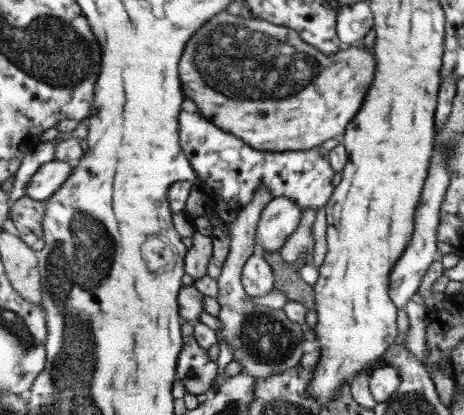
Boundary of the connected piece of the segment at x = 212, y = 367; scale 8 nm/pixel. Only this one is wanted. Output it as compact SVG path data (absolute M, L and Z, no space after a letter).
M196 320L184 321L184 347L179 357L178 379L187 392L195 395L204 393L209 396L211 395L210 387L214 385L218 377L218 367L196 339L197 322Z

